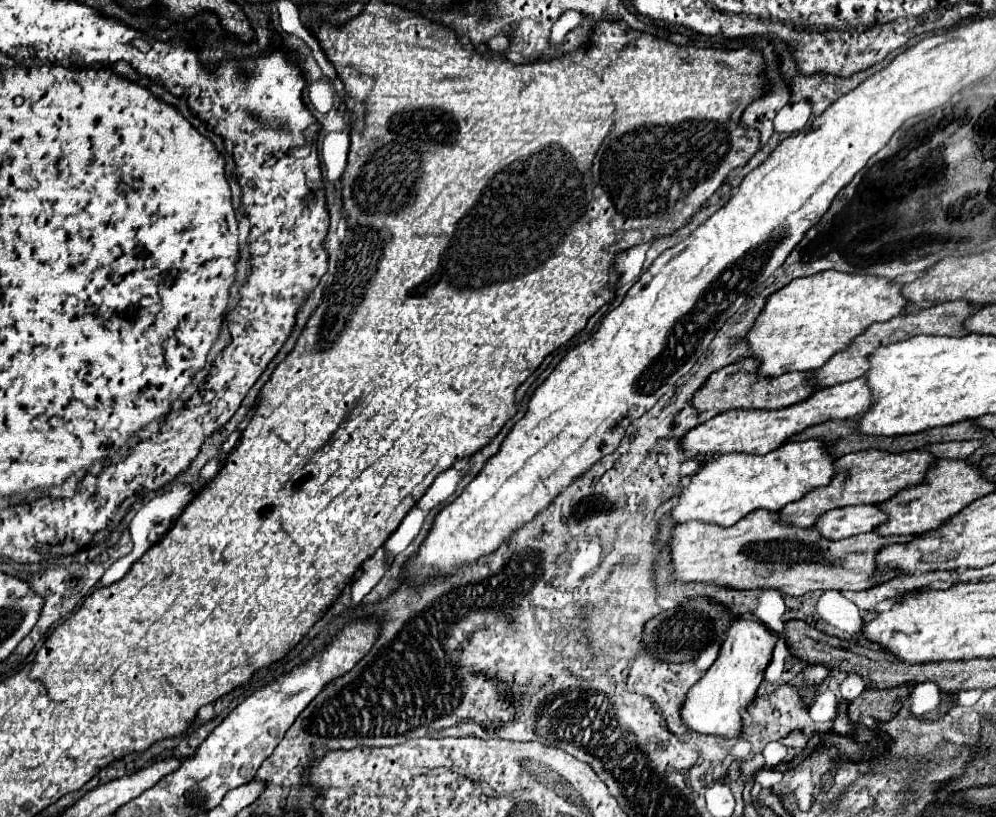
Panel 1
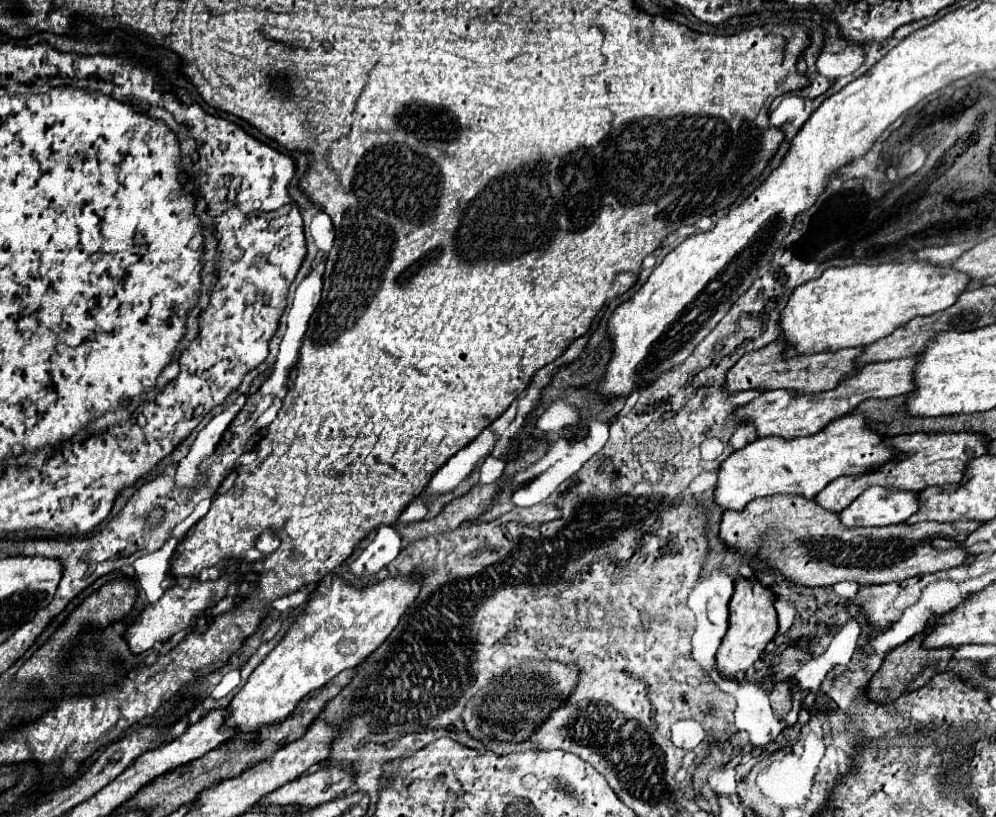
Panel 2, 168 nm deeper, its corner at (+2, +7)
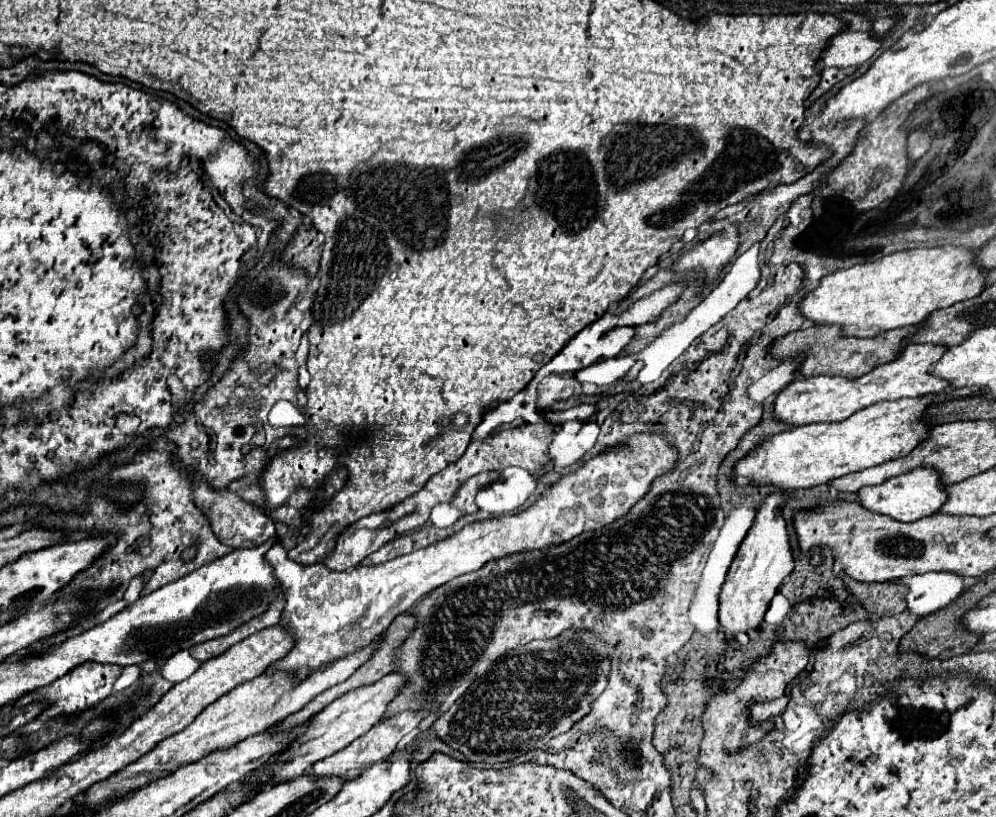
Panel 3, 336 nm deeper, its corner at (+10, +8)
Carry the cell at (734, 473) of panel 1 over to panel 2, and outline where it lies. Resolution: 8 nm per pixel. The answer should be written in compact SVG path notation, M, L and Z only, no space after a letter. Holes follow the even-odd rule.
M851 413L827 425L825 431L809 437L757 437L745 449L735 451L723 461L715 487L717 505L737 511L757 497L777 493L815 497L837 477L863 475L879 469L891 461L897 451L889 449L885 437L871 429L865 419L867 417L861 413Z

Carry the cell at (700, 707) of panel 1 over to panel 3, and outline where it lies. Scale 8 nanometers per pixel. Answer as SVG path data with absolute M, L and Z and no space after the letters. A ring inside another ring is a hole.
M771 494L763 506L759 508L753 528L749 530L747 538L739 546L735 560L727 572L725 584L721 588L721 608L719 608L719 622L723 628L723 636L735 638L739 632L757 630L765 618L771 598L775 596L781 582L793 570L793 554L789 536L785 530L785 520L781 516L783 494Z

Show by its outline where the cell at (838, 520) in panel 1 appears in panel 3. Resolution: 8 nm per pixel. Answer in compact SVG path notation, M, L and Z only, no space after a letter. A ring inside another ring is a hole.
M917 468L913 472L889 478L881 486L861 488L861 492L857 492L857 500L869 512L885 514L899 522L915 522L935 514L941 508L945 502L945 486L939 482L939 474L933 468Z

